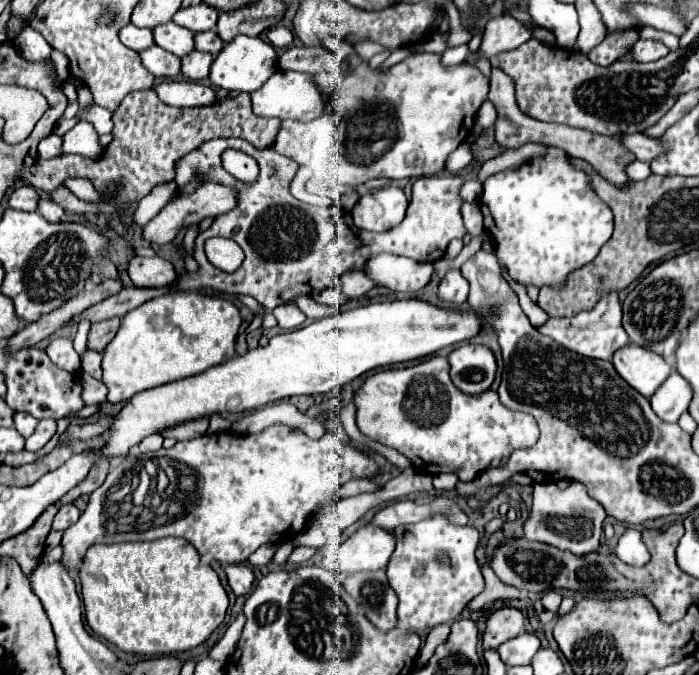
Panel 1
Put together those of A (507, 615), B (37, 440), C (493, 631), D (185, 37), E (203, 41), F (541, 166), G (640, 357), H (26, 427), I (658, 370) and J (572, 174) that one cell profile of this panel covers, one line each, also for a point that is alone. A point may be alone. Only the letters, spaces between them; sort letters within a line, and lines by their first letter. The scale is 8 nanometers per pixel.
A C
B
D
E
F J
G I
H

